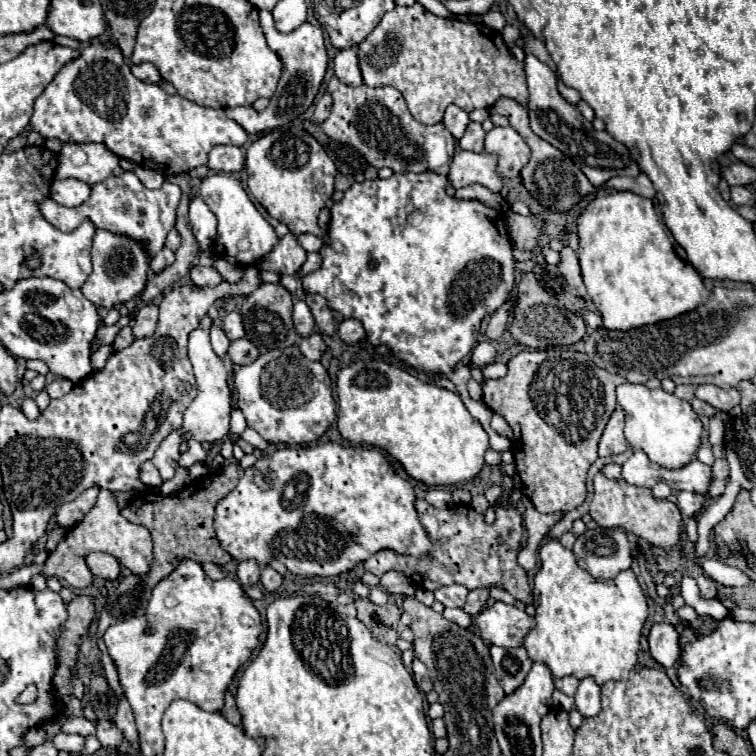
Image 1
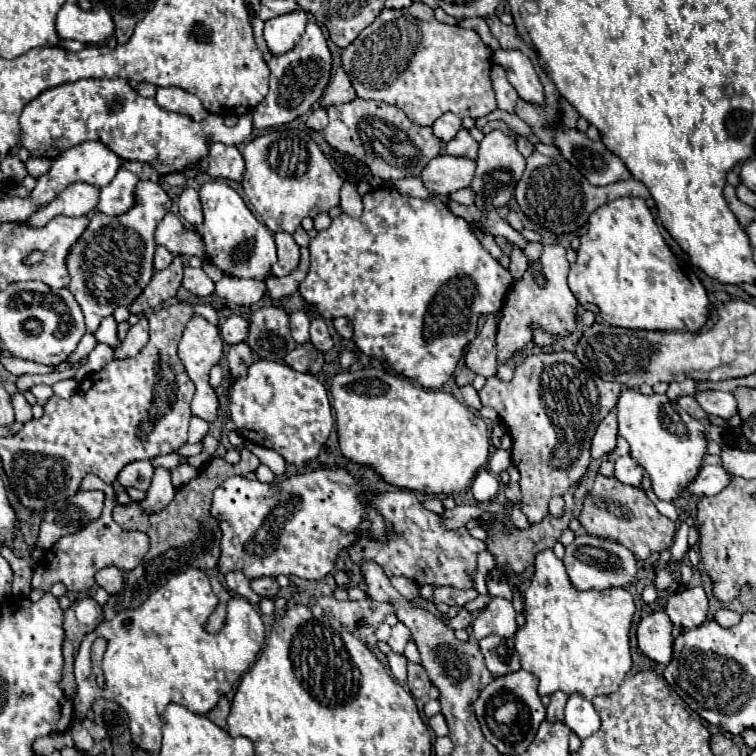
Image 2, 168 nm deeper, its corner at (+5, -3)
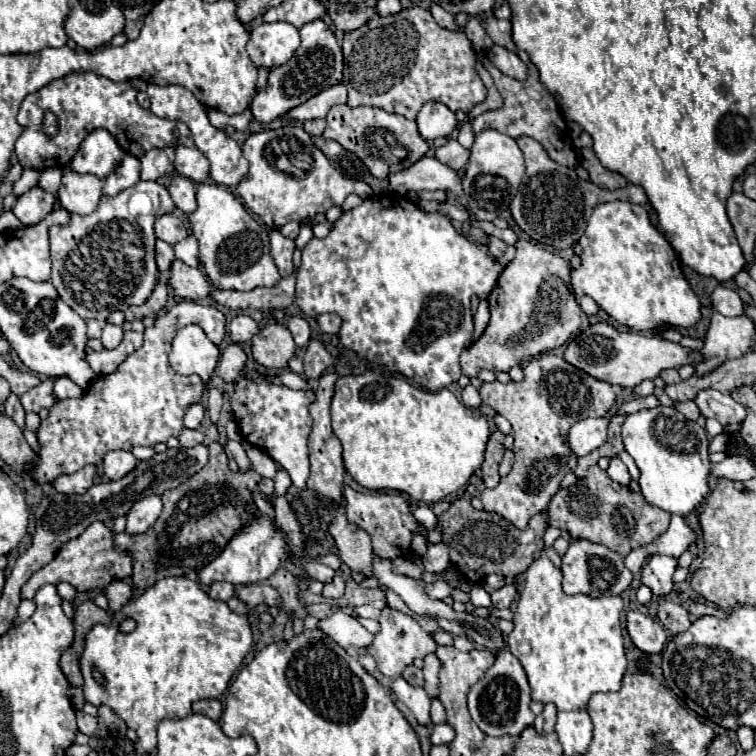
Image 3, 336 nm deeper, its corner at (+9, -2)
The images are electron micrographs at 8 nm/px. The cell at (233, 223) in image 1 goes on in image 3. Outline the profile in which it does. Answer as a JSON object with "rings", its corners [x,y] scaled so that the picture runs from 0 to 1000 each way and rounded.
{"rings":[[[284,241],[261,246],[261,278],[250,286],[250,294],[263,320],[263,347],[284,381],[329,386],[335,381],[364,378],[372,370],[356,336],[356,307],[351,307],[324,278],[321,267],[295,246]]]}

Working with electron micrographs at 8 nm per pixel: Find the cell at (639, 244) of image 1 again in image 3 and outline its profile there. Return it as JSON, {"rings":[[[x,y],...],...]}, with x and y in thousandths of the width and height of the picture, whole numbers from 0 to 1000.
{"rings":[[[803,267],[787,272],[766,323],[771,328],[769,354],[755,357],[755,376],[763,392],[782,392],[808,421],[856,442],[872,439],[874,431],[911,434],[925,426],[927,402],[901,360],[901,344],[877,310],[861,296],[851,272],[835,267]]]}

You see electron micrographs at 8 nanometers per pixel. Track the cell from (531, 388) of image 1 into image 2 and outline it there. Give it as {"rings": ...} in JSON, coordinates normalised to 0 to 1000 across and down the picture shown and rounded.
{"rings":[[[731,464],[718,470],[697,470],[689,483],[681,485],[681,496],[673,507],[660,504],[657,499],[647,499],[642,512],[634,517],[636,533],[655,541],[663,560],[671,565],[679,591],[676,610],[687,620],[687,642],[689,642],[689,668],[700,692],[713,692],[724,684],[726,660],[739,655],[745,657],[755,642],[766,639],[782,612],[782,575],[787,575],[787,565],[800,554],[800,549],[813,541],[816,525],[821,520],[821,509],[813,504],[798,504],[792,496],[776,491],[761,467],[753,464]]]}

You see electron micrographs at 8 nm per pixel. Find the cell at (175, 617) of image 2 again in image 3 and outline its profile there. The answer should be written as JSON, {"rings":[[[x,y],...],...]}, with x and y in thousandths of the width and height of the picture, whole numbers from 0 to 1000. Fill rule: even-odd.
{"rings":[[[216,765],[205,775],[194,778],[184,791],[176,791],[160,810],[149,812],[147,828],[128,825],[115,839],[112,862],[107,868],[112,929],[120,929],[126,934],[144,934],[165,952],[171,963],[181,968],[181,997],[200,997],[208,989],[208,958],[218,947],[245,950],[247,944],[253,944],[253,931],[258,926],[290,923],[300,913],[306,894],[319,884],[332,854],[335,836],[327,815],[313,815],[300,804],[298,796],[279,794],[266,780],[266,775],[250,765]],[[168,817],[179,820],[181,825],[176,836],[163,839],[157,833],[157,825]],[[126,886],[139,897],[136,905],[123,897]]]}

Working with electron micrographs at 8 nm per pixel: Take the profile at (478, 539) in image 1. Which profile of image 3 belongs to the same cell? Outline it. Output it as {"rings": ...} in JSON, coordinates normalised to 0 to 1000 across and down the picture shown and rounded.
{"rings":[[[456,643],[456,661],[459,661],[456,672],[459,672],[462,688],[478,696],[480,701],[485,701],[485,706],[491,709],[496,733],[501,733],[504,738],[517,738],[517,741],[525,735],[544,733],[546,704],[560,698],[546,685],[536,655],[517,648],[478,652]]]}

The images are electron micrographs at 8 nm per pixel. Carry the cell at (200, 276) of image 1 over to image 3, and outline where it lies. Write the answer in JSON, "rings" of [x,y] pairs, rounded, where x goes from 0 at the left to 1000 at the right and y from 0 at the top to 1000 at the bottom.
{"rings":[[[229,344],[226,362],[224,362],[224,378],[231,384],[234,392],[242,397],[269,397],[279,389],[279,376],[271,368],[266,354],[253,354],[237,344]]]}

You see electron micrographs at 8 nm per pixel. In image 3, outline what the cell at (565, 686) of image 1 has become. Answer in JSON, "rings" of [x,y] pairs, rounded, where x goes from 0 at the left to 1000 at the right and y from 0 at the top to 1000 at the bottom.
{"rings":[[[721,931],[718,942],[708,950],[705,960],[708,966],[713,966],[713,971],[726,971],[731,968],[731,960],[734,960],[734,947],[737,947],[737,939],[731,931]]]}

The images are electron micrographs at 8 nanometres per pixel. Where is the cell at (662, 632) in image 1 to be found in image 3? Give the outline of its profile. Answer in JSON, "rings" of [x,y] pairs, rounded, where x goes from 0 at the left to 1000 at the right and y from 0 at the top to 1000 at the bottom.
{"rings":[[[832,807],[829,810],[829,836],[832,836],[837,852],[856,865],[869,865],[880,857],[882,836],[877,833],[872,820],[861,817],[856,812]]]}

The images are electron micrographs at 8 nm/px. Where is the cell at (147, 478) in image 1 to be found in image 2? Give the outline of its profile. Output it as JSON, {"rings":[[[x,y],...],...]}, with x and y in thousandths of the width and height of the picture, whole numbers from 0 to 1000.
{"rings":[[[176,610],[157,626],[157,639],[163,644],[179,644],[187,649],[194,649],[202,631],[202,615],[200,610]]]}

